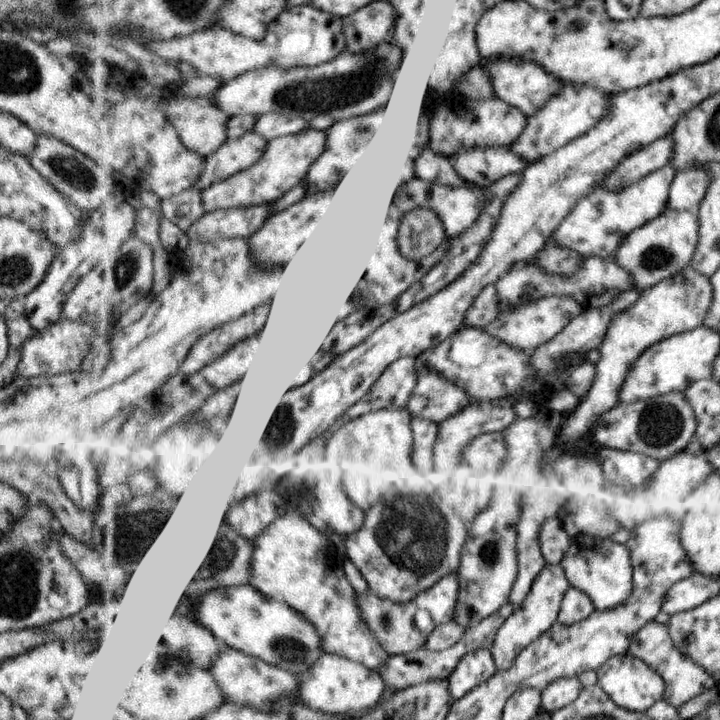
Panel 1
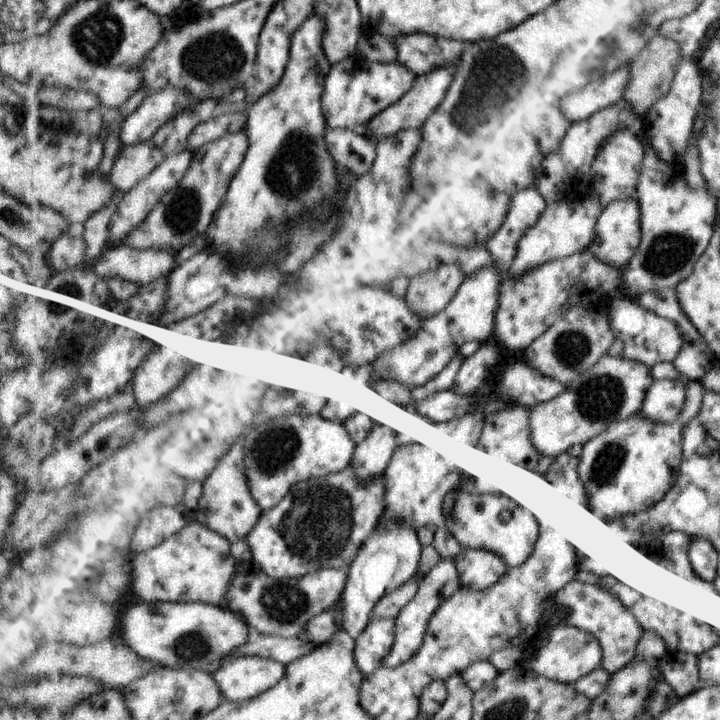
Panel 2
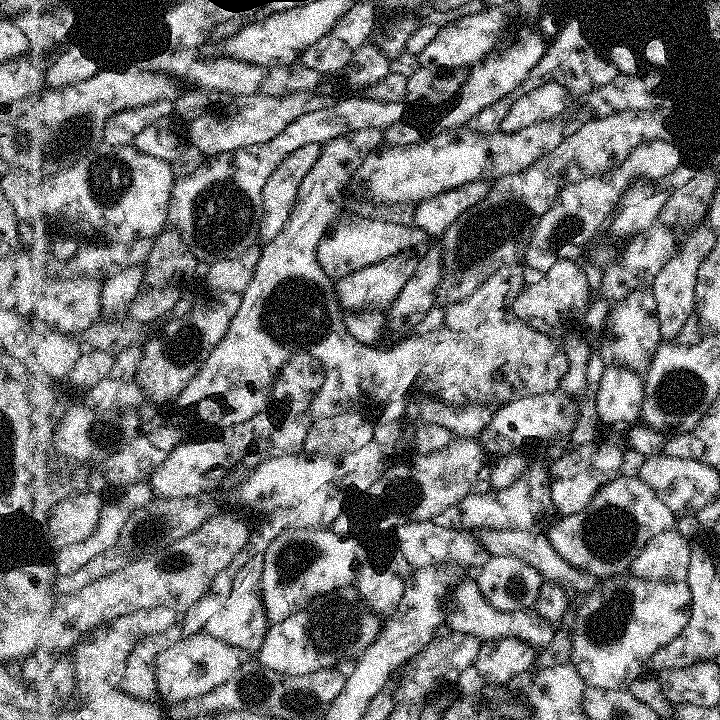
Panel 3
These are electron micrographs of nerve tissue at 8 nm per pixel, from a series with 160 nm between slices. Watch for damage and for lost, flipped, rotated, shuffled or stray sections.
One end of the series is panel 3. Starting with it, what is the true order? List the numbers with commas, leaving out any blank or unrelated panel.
3, 2, 1

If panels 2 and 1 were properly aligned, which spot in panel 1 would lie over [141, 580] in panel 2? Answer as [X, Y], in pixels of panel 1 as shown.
[242, 573]

